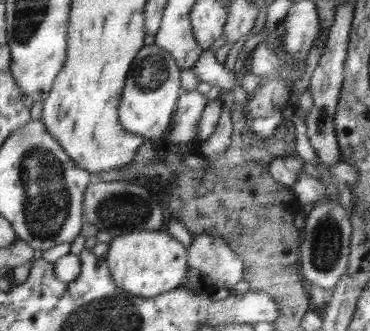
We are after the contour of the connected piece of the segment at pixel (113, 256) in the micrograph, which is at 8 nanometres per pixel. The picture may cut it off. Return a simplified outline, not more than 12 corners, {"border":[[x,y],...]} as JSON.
{"border":[[165,229],[118,236],[118,288],[154,299],[180,287],[187,249]]}

